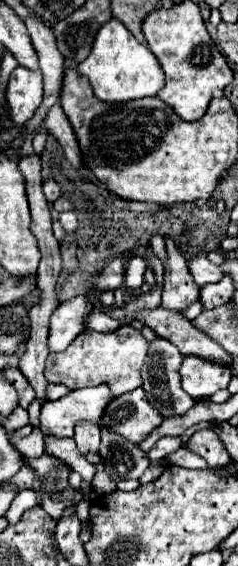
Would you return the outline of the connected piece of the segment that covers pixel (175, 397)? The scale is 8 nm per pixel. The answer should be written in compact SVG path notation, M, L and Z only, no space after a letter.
M157 337L151 345L149 345L149 353L145 357L145 365L141 367L141 377L143 377L143 389L147 393L147 399L153 403L153 407L157 407L157 411L163 417L171 417L171 415L183 415L193 407L193 399L189 399L189 395L185 395L183 387L181 387L181 377L179 377L179 367L181 367L183 355L181 351L169 343L167 339Z

